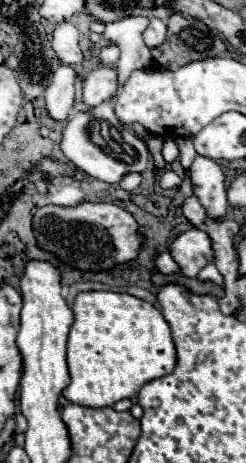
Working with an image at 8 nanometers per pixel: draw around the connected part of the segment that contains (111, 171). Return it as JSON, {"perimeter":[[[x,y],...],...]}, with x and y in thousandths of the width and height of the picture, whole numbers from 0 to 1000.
{"perimeter":[[[467,210],[451,218],[427,218],[394,231],[378,231],[354,244],[313,244],[272,261],[272,274],[256,283],[248,326],[256,335],[337,374],[427,391],[427,395],[484,395],[516,374],[589,374],[606,352],[606,322],[581,300],[565,300],[549,287],[516,283],[459,244]]]}

